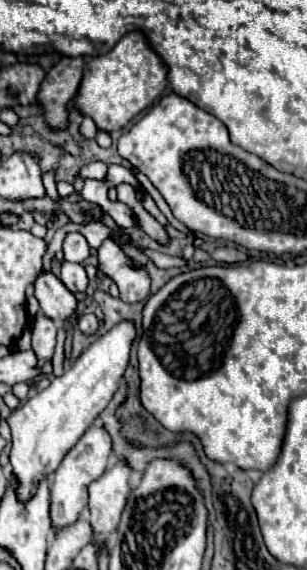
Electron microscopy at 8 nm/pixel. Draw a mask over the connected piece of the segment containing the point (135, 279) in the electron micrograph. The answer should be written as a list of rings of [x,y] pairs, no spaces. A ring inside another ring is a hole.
[[[106,239],[98,249],[98,269],[118,285],[124,303],[140,303],[148,297],[148,271],[136,267],[136,263],[112,239]]]

